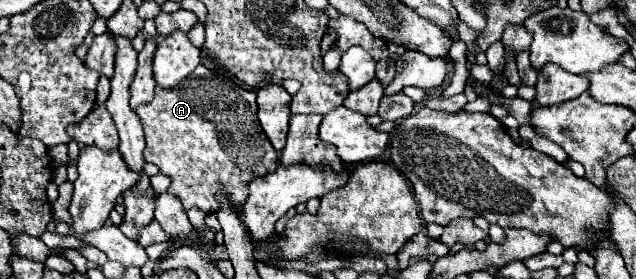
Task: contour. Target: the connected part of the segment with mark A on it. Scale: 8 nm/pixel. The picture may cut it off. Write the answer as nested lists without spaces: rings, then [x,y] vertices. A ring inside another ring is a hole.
[[[199,64],[191,72],[191,76],[187,76],[187,80],[179,84],[179,88],[167,90],[157,86],[153,102],[135,110],[145,130],[145,160],[157,164],[159,170],[171,178],[171,186],[167,188],[167,192],[177,196],[185,210],[199,208],[207,214],[217,212],[219,192],[223,192],[231,204],[239,206],[247,196],[247,180],[251,180],[253,176],[265,176],[267,172],[273,172],[277,168],[279,156],[261,130],[255,98],[257,96],[253,90],[245,90],[229,74],[221,74]]]

